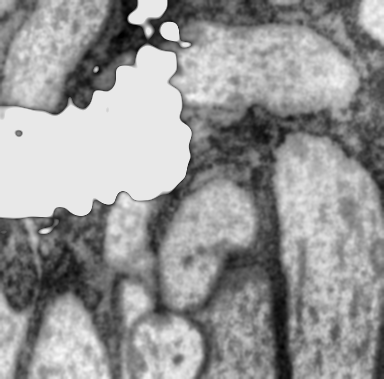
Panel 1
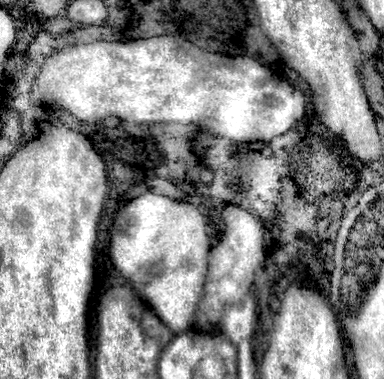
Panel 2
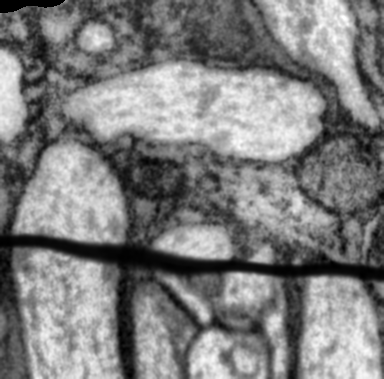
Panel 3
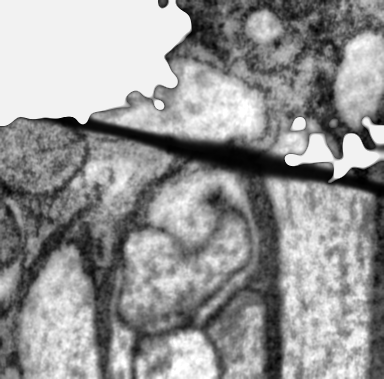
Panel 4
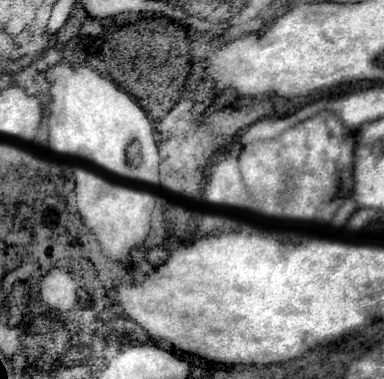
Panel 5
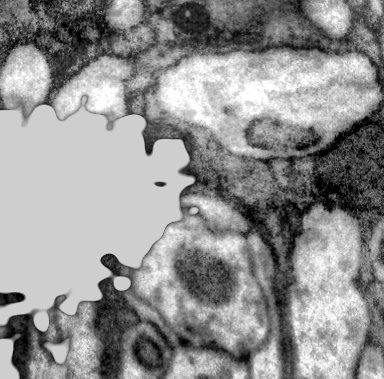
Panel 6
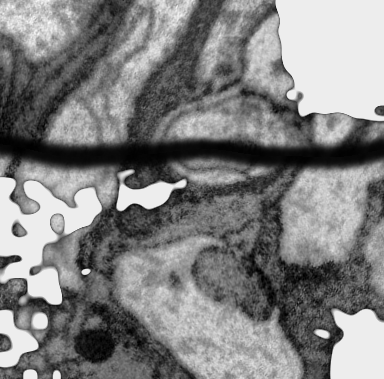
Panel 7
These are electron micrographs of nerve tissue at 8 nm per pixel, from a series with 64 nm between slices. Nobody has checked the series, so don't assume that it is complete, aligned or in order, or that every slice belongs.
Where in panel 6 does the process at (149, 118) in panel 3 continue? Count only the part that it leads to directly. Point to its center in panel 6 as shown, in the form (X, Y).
(307, 89)

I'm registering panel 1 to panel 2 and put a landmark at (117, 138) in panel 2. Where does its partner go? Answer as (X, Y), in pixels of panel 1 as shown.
(253, 123)

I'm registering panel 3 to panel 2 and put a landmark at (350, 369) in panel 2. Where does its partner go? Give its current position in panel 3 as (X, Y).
(383, 343)

